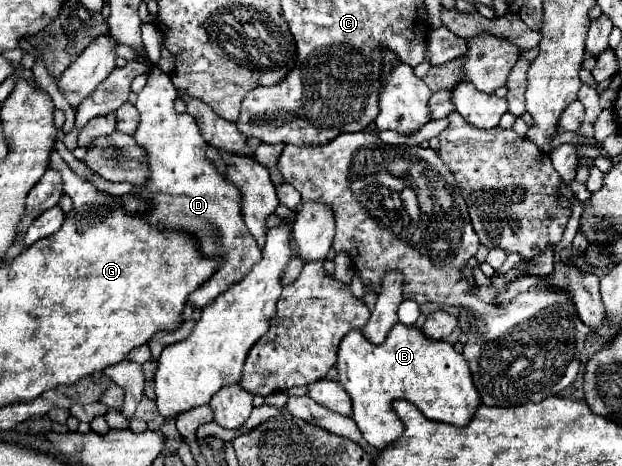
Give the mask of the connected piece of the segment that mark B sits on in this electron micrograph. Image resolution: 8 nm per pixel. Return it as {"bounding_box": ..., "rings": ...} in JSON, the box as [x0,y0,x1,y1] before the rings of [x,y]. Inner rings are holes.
{"bounding_box":[336,323,480,449],"rings":[[[396,323],[380,345],[370,343],[360,329],[350,331],[338,349],[336,367],[338,383],[352,399],[352,419],[364,439],[376,449],[384,449],[384,445],[390,445],[400,437],[402,423],[392,411],[394,399],[406,399],[428,419],[456,427],[464,427],[480,405],[480,395],[472,383],[464,355],[448,341],[430,341],[430,337],[422,337],[422,329],[416,325]],[[388,427],[392,431],[388,431]]]}

